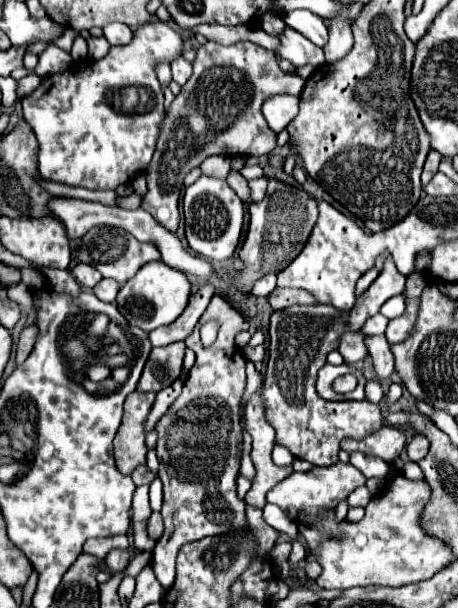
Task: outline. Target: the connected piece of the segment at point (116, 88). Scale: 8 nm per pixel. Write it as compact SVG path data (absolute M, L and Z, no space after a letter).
M150 21L142 25L134 41L124 47L112 47L110 53L100 61L76 63L64 73L48 75L42 79L40 87L22 99L24 119L32 125L38 143L38 169L44 179L66 183L72 187L86 189L116 189L122 183L130 183L136 175L144 173L150 165L156 139L160 133L160 123L164 117L164 94L156 77L156 61L172 61L182 53L182 37L176 29L168 27L164 21Z

